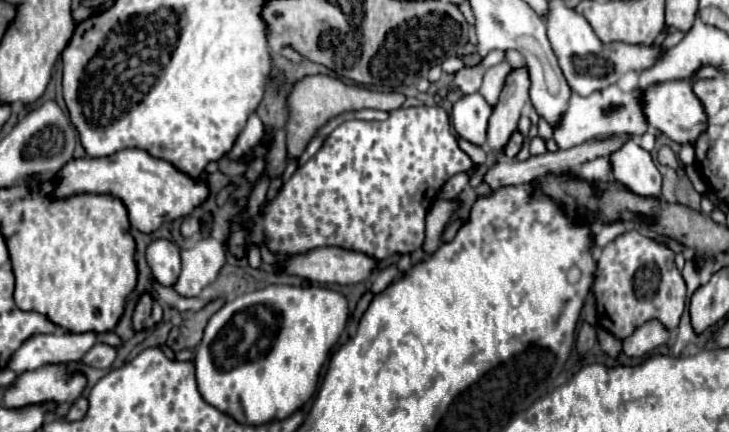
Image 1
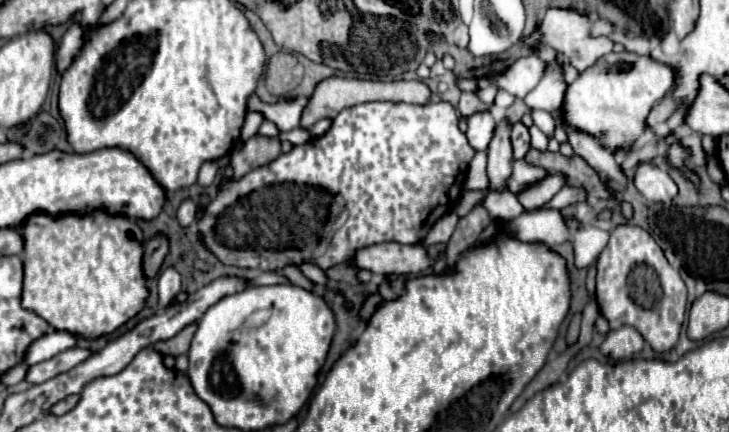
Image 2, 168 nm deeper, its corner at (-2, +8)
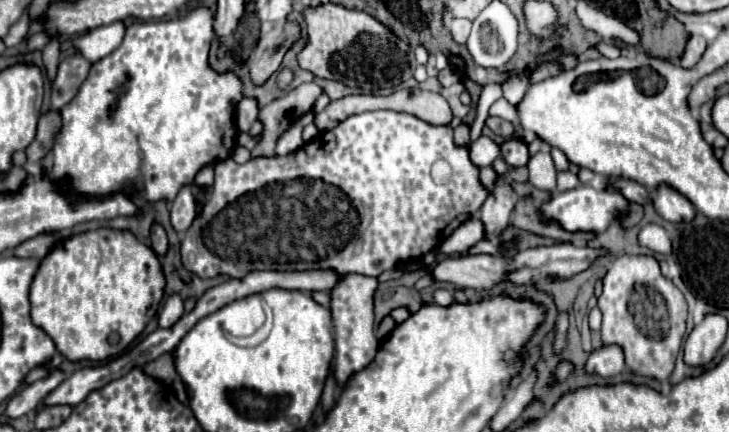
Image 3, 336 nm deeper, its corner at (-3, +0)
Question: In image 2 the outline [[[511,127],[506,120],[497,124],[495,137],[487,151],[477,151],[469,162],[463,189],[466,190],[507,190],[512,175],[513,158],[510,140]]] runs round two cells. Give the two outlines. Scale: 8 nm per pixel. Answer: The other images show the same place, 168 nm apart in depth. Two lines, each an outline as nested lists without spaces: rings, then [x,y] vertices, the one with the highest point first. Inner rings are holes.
[[[506,120],[497,124],[495,137],[487,149],[487,175],[489,190],[507,190],[508,179],[512,175],[513,158],[510,140],[511,127]]]
[[[477,151],[469,162],[463,189],[489,190],[487,175],[487,151]]]

